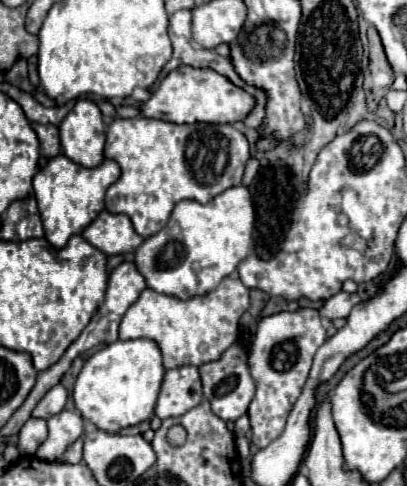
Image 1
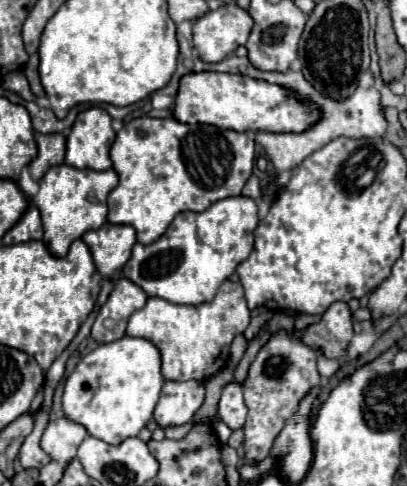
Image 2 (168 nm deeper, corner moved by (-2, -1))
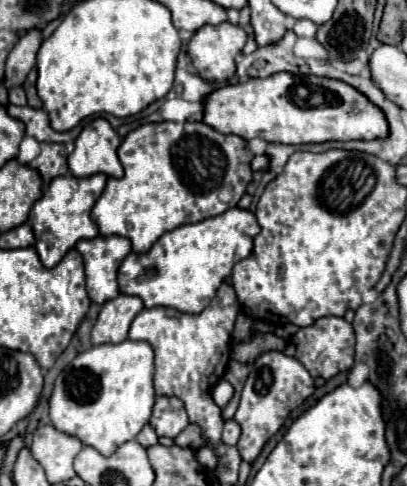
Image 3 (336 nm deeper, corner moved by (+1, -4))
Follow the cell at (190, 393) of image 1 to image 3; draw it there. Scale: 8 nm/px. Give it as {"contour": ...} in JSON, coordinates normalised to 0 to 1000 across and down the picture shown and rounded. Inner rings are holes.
{"contour":[[[386,817],[376,833],[376,854],[366,874],[391,899],[435,899],[459,874],[459,846],[435,817]]]}

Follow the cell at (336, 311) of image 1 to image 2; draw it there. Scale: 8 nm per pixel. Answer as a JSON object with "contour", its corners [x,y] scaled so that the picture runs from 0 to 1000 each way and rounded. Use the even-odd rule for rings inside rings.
{"contour":[[[821,621],[791,646],[781,667],[767,667],[747,704],[767,708],[767,716],[796,716],[801,737],[840,737],[850,728],[850,712],[865,700],[865,646],[850,621]]]}

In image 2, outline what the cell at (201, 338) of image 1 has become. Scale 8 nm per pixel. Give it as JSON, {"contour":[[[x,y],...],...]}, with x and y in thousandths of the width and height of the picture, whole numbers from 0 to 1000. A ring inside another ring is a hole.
{"contour":[[[555,576],[541,588],[541,597],[521,621],[501,621],[486,630],[442,630],[442,626],[423,626],[423,621],[398,617],[398,613],[369,613],[354,626],[354,634],[334,638],[319,650],[314,671],[310,671],[310,687],[334,691],[334,695],[359,695],[393,720],[403,778],[413,778],[413,782],[467,782],[467,778],[501,782],[501,778],[526,774],[555,749],[570,700],[604,679],[609,663],[614,663],[614,638],[604,626],[595,584],[580,576]]]}

